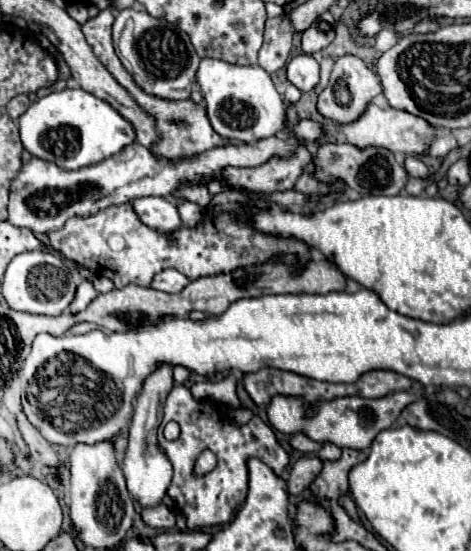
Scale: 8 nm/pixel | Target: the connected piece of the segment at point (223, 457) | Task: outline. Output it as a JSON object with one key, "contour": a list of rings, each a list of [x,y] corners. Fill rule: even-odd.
{"contour":[[[173,386],[165,400],[165,416],[163,422],[175,420],[181,426],[181,436],[175,442],[165,440],[163,426],[157,430],[157,440],[169,462],[173,464],[173,482],[169,486],[169,496],[177,502],[181,512],[187,518],[189,528],[209,528],[209,526],[225,526],[233,518],[235,510],[245,502],[247,494],[247,460],[259,458],[269,468],[273,468],[279,476],[285,472],[289,464],[287,452],[277,442],[271,428],[261,418],[251,418],[245,426],[237,426],[225,420],[215,404],[207,400],[195,400],[187,386]],[[209,448],[217,456],[217,468],[201,478],[193,478],[193,464],[197,456]]]}

